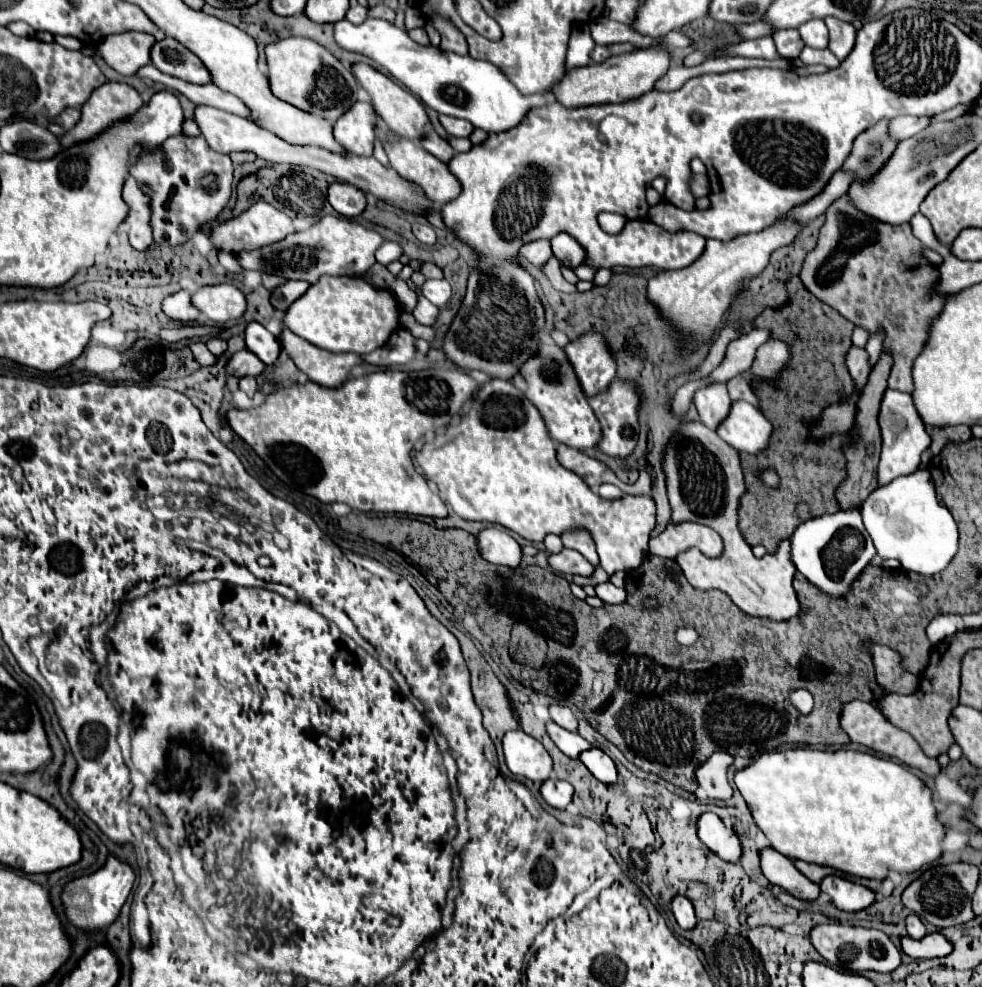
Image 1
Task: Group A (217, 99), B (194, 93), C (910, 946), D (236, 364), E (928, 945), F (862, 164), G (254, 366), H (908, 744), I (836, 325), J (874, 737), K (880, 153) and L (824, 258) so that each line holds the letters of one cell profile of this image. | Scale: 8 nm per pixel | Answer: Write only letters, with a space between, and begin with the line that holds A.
A B
C E
D G
F K
H J
I
L

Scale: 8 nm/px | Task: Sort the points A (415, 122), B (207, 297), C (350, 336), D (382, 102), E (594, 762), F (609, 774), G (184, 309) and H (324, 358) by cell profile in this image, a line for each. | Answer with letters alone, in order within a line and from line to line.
A D
B
C
E F
G
H

